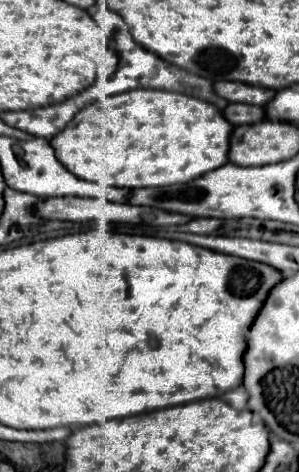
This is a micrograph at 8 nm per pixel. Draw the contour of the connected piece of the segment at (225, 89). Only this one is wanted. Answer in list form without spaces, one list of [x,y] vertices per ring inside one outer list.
[[[219,80],[219,82],[213,82],[213,88],[221,98],[229,102],[243,102],[243,104],[255,104],[255,106],[265,106],[275,96],[275,90],[259,88],[243,82]]]

